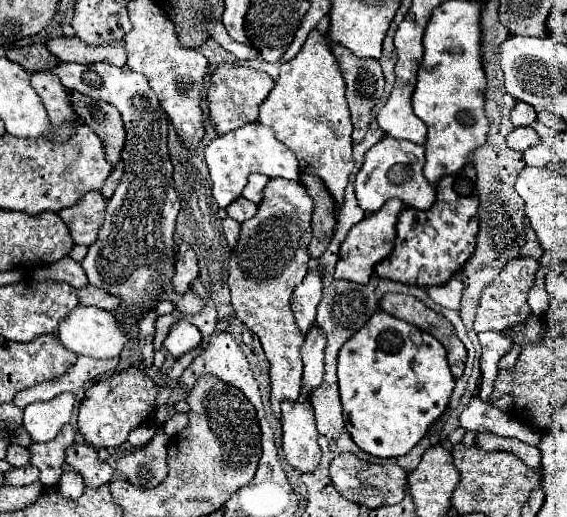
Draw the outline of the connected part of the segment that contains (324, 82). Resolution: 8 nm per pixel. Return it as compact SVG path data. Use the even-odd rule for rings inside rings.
M311 31L301 51L281 65L275 87L261 105L259 123L271 127L279 141L295 153L301 173L315 175L325 183L335 199L335 213L339 213L353 169L353 125L345 101L345 81L325 35Z

